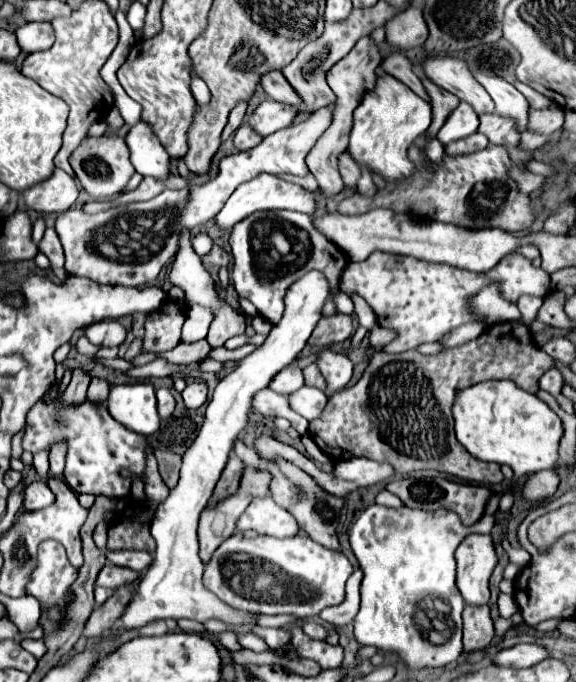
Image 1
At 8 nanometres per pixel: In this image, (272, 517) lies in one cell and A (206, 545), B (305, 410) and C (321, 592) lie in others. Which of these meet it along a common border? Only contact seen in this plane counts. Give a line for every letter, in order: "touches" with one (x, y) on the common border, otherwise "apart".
A: touches (241, 515)
B: apart
C: touches (276, 537)

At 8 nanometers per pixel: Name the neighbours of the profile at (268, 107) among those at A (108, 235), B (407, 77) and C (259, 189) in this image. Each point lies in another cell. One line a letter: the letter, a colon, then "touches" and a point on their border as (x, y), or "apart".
A: touches (282, 128)
B: apart
C: apart

